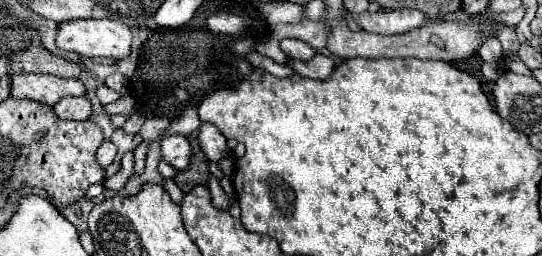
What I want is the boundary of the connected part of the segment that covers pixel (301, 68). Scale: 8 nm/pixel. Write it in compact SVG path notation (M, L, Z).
M316 54L312 60L308 62L302 62L302 60L292 60L288 58L286 64L294 70L294 74L300 74L304 78L318 78L318 80L324 80L328 78L328 74L332 72L334 68L334 60L324 56L324 54Z

